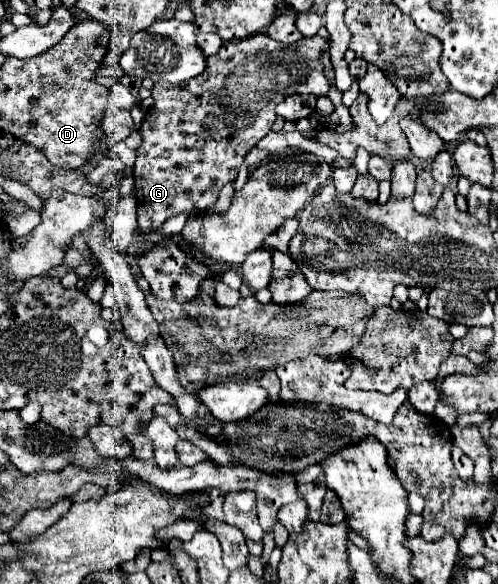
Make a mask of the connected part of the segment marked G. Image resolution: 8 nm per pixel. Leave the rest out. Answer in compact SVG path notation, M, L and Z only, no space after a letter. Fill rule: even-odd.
M257 34L255 38L247 38L243 42L223 42L223 46L219 48L217 54L207 56L207 70L203 74L199 74L199 78L191 78L191 82L183 82L179 86L167 86L167 82L157 82L151 88L151 94L155 98L155 106L149 108L145 112L143 124L141 124L141 138L143 144L137 150L137 162L133 166L133 178L135 178L135 198L137 198L137 222L141 230L155 230L159 228L167 218L177 216L177 214L195 214L197 210L205 210L207 206L213 206L217 202L219 190L227 184L233 182L237 178L237 170L243 164L247 152L259 142L259 138L263 138L263 134L271 132L271 126L275 122L275 100L281 100L289 94L297 94L297 92L307 92L307 94L315 94L315 96L325 96L329 90L329 82L323 76L323 66L319 64L319 52L329 50L329 42L323 42L319 36L311 36L311 38L301 38L295 44L281 44L271 40L267 34Z

